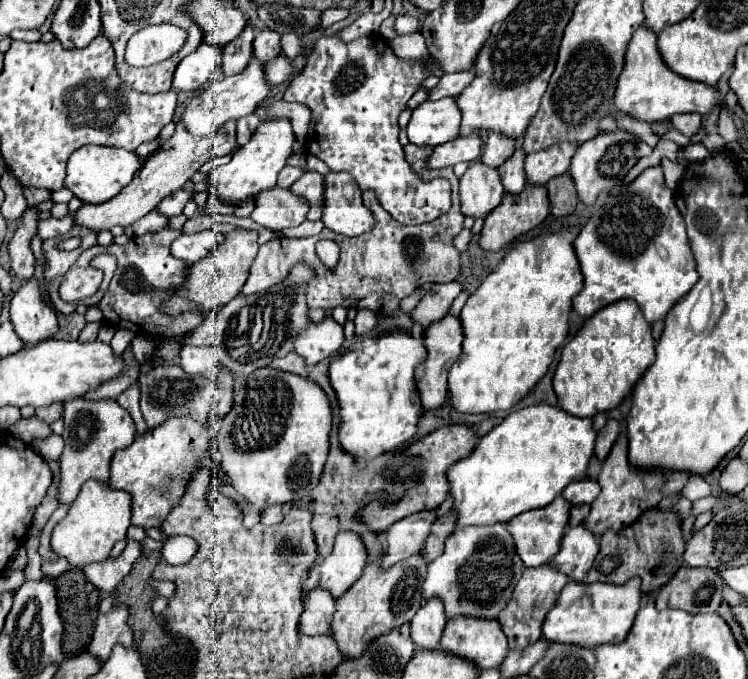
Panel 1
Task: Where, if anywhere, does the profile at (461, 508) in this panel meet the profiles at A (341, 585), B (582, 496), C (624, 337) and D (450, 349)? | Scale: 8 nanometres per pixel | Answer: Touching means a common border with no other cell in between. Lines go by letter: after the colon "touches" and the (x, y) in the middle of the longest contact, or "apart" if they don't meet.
A: apart
B: touches (572, 482)
C: touches (572, 413)
D: apart

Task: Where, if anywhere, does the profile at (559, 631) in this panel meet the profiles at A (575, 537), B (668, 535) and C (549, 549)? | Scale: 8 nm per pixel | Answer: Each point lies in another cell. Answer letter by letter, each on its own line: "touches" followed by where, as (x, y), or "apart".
A: touches (575, 581)
B: touches (619, 584)
C: apart

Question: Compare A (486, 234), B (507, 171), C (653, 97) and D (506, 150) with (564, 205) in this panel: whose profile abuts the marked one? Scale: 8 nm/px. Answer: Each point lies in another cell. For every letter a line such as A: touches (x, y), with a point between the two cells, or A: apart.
A: touches (548, 199)
B: apart
C: apart
D: apart

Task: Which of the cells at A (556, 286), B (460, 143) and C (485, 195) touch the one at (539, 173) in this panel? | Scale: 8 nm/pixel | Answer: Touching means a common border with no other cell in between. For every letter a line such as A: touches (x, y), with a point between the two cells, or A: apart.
A: apart
B: apart
C: apart

